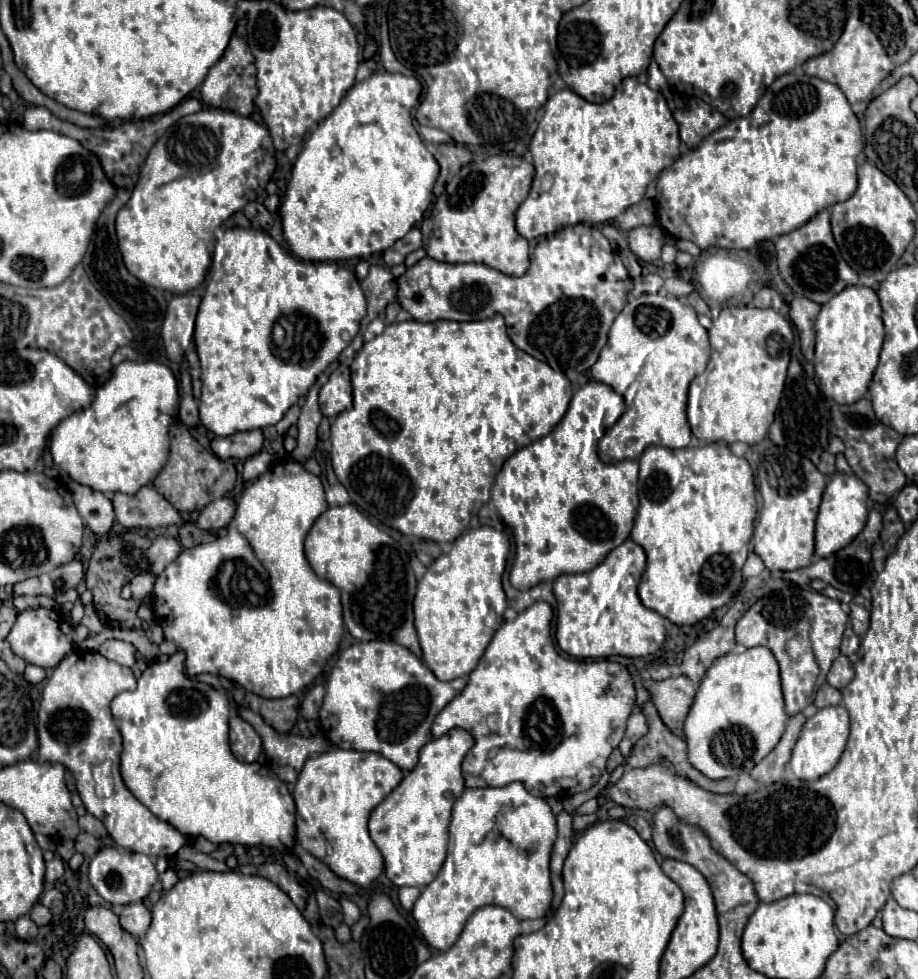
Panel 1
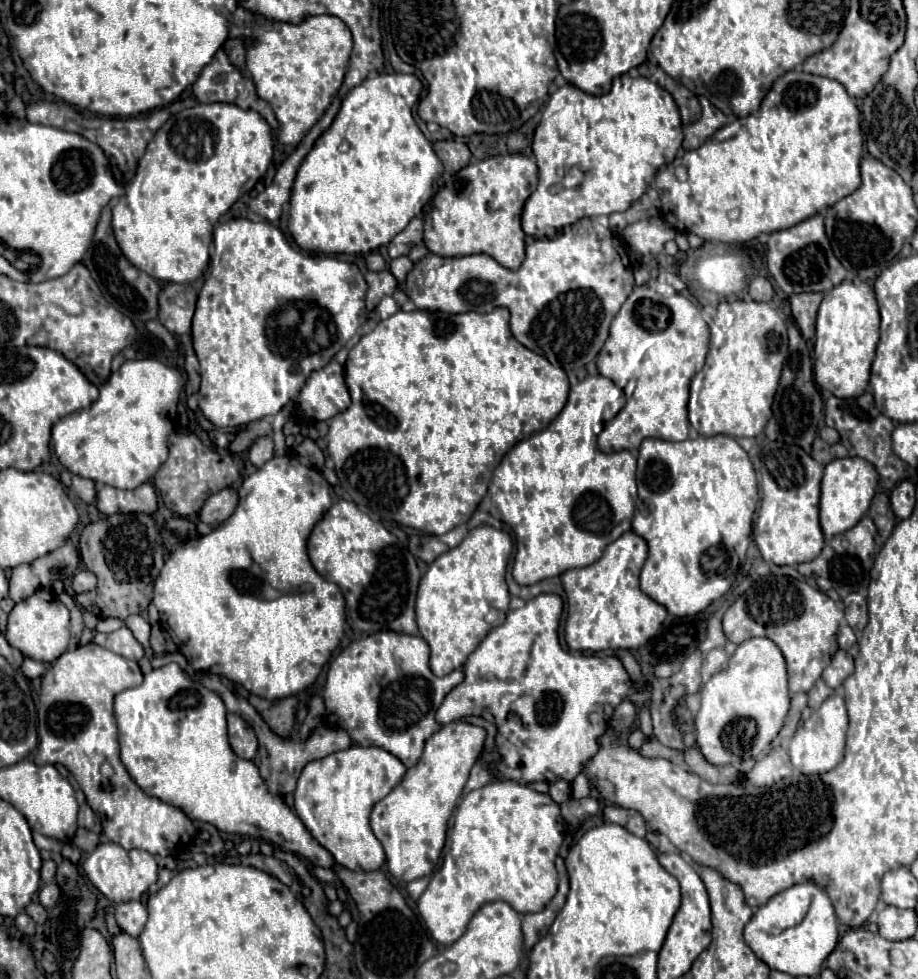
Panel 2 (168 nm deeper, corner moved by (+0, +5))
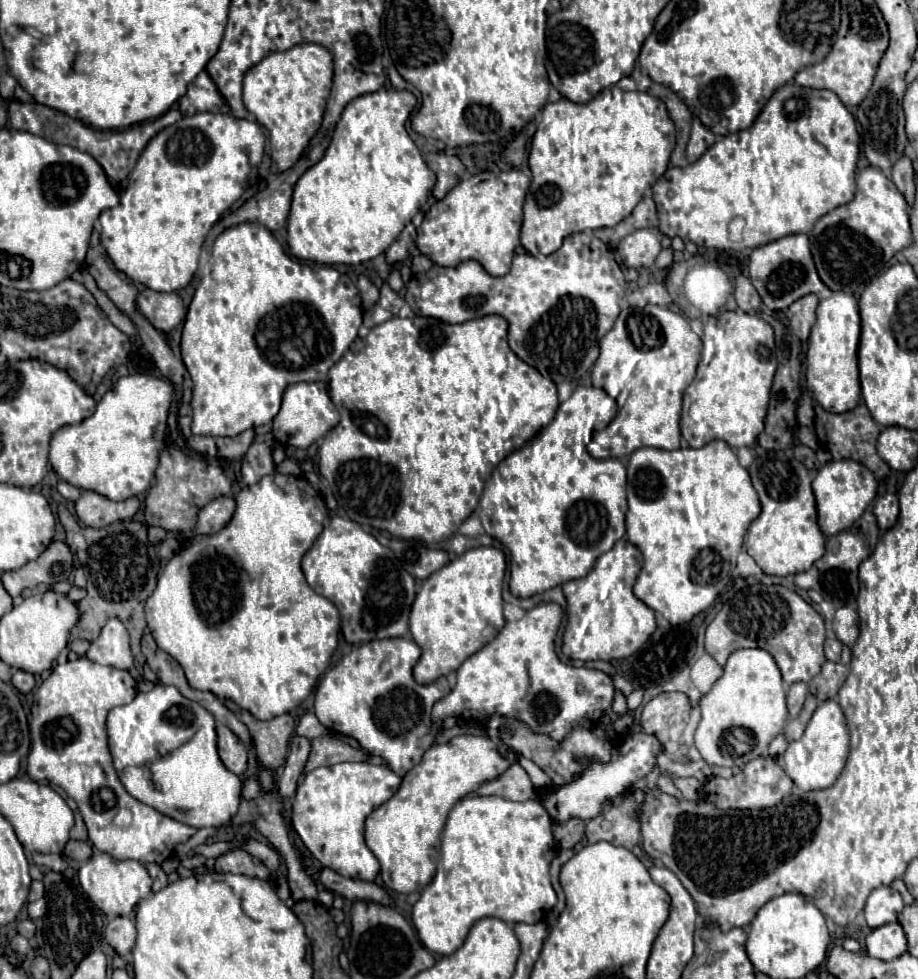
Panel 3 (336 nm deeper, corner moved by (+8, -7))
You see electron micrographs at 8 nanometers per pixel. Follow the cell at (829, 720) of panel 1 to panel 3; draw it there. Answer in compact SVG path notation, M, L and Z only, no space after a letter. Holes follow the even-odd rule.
M825 700L813 712L805 734L787 746L783 756L785 772L803 792L809 790L825 790L833 786L837 776L841 774L849 756L849 726L845 722L845 714L837 700Z

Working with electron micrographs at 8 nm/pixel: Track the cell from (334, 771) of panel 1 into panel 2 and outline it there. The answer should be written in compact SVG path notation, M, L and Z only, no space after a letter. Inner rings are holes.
M353 744L303 768L295 788L295 813L311 836L333 854L339 866L365 872L379 870L385 862L385 852L369 826L369 814L375 802L401 782L405 770L403 762L387 750Z

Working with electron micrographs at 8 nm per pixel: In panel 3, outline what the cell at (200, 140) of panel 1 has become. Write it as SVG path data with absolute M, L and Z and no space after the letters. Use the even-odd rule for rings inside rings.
M221 112L187 116L161 130L139 156L129 176L129 186L121 194L119 206L103 210L99 216L103 228L101 244L105 246L113 264L133 282L145 284L151 290L175 292L185 288L197 270L207 232L221 218L221 214L229 210L235 200L239 200L249 182L255 178L257 166L263 160L263 148L265 134L257 122L239 120Z

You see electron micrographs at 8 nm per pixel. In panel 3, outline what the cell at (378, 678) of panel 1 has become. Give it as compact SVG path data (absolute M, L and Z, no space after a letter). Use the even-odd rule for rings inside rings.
M413 638L371 640L325 672L315 694L315 716L331 734L355 738L361 748L385 758L399 776L405 776L419 764L423 752L433 744L437 730L431 720L431 708L451 690L445 676L427 686L413 680L413 666L419 656L421 648Z

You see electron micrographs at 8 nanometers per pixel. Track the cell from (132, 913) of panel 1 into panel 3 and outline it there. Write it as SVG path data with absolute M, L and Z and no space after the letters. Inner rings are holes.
M119 916L111 920L105 928L105 942L119 956L127 956L135 946L135 922L127 916Z

